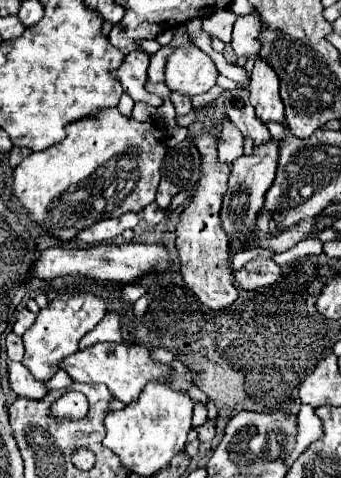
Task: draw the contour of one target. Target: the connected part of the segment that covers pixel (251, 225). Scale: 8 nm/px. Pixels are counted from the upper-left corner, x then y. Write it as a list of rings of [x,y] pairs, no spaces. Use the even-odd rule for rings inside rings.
[[[273,139],[265,145],[259,145],[253,149],[253,153],[241,155],[231,163],[231,177],[229,177],[229,189],[223,197],[223,205],[219,211],[221,217],[221,229],[231,235],[247,235],[251,237],[255,231],[255,217],[259,217],[259,211],[263,207],[263,199],[267,189],[271,187],[275,179],[277,169],[277,157],[279,157],[279,143]]]

